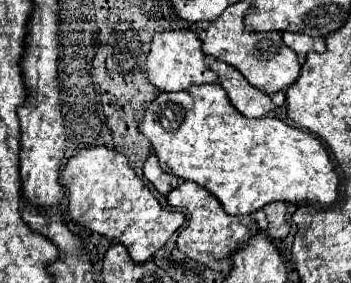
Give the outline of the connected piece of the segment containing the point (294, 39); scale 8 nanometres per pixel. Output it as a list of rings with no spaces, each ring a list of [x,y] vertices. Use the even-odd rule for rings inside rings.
[[[284,31],[282,33],[282,39],[284,43],[294,49],[300,57],[306,57],[310,51],[316,51],[316,53],[322,53],[326,49],[326,41],[324,37],[308,37],[308,35],[298,35],[298,33],[288,33]]]

